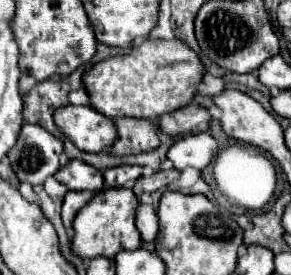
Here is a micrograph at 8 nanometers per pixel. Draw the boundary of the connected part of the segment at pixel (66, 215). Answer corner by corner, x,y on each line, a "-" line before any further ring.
84,190
84,192
66,192
64,196
64,204
62,204
62,224
64,228
72,228
72,220
76,216
76,212
92,198
92,192

